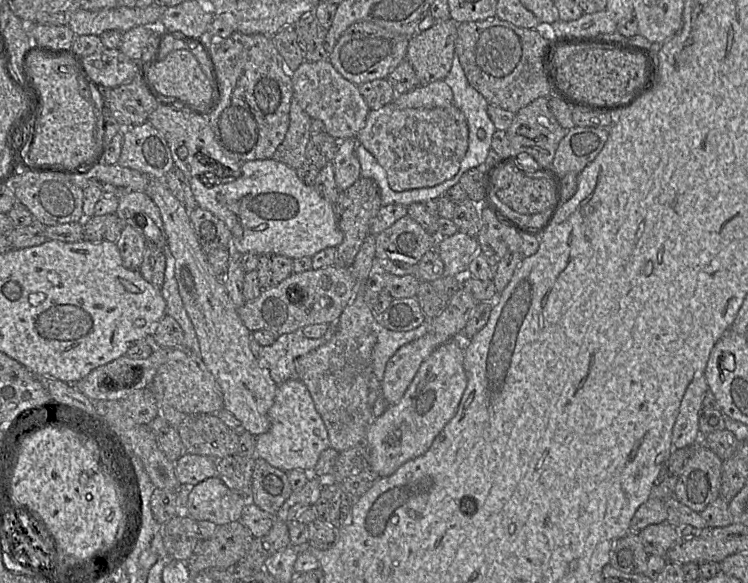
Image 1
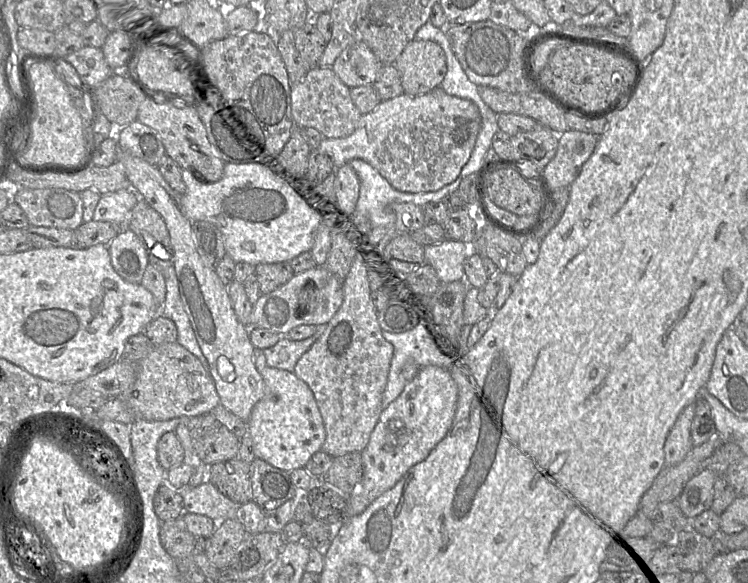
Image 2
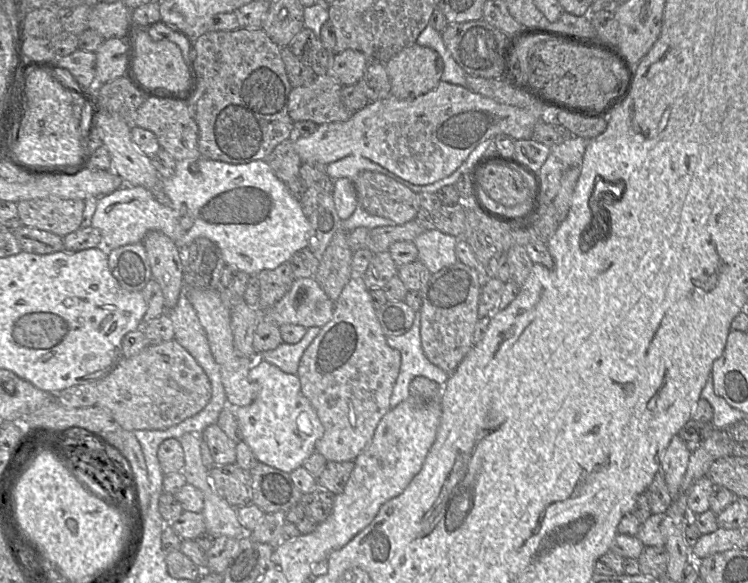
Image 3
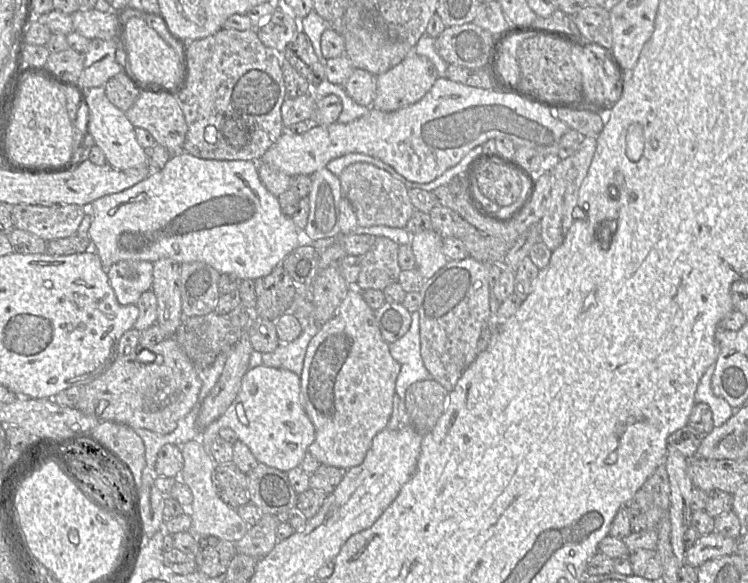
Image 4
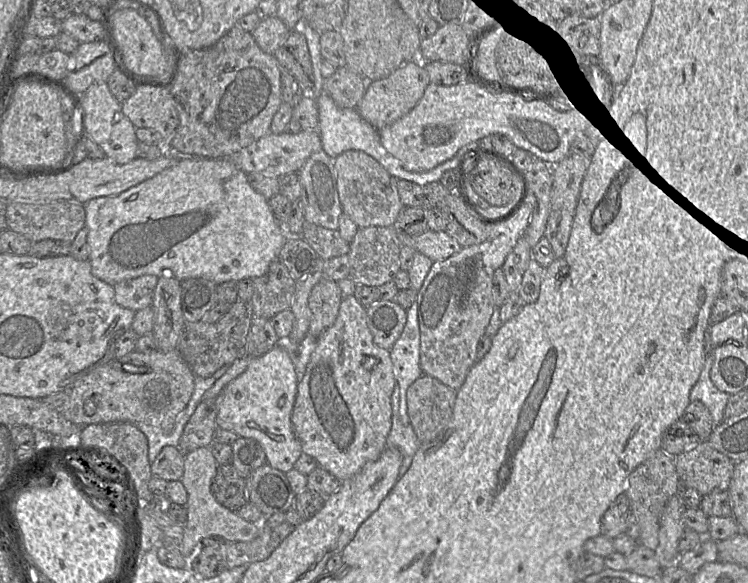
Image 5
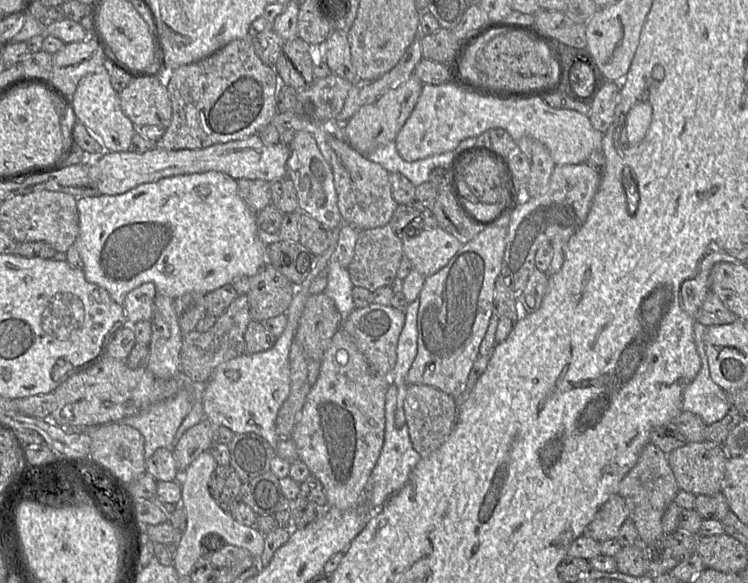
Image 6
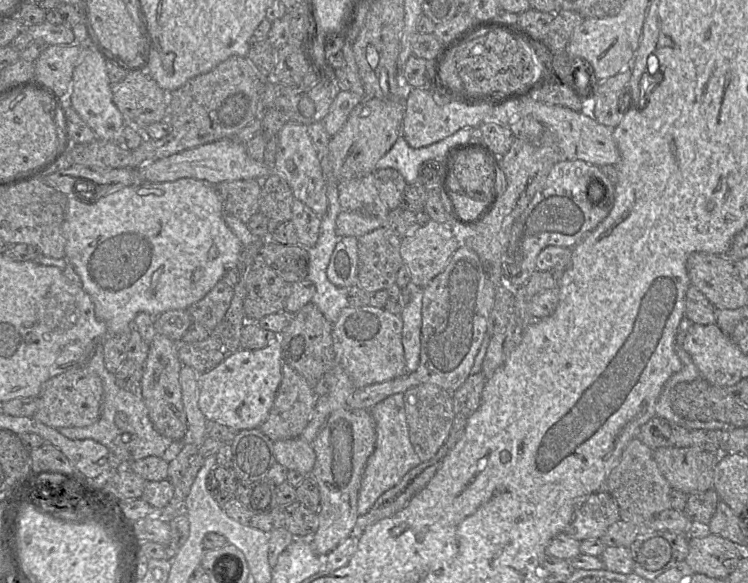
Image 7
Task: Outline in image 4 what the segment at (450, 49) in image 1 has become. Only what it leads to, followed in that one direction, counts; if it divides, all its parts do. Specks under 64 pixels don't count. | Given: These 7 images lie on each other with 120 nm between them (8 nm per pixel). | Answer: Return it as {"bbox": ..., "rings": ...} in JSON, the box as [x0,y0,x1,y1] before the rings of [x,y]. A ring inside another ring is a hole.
{"bbox":[372,51,437,112],"rings":[[[413,51],[398,65],[377,76],[372,108],[392,112],[418,102],[437,80],[437,70]]]}

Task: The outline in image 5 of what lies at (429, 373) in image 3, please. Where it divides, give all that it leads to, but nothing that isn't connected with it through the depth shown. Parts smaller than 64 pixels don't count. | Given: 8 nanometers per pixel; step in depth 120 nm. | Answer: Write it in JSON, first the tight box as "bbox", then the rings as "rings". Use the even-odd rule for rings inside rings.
{"bbox":[389,300,422,425],"rings":[[[417,300],[407,310],[404,330],[389,350],[394,377],[399,386],[399,417],[404,425],[409,425],[406,392],[409,386],[422,377],[420,367],[420,330],[418,324]]]}

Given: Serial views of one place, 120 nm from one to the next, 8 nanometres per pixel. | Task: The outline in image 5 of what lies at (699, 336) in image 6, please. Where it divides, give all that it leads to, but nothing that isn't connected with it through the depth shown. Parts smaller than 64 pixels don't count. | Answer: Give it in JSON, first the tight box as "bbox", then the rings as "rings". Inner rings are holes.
{"bbox":[689,354,730,425],"rings":[[[706,354],[706,360],[693,386],[689,402],[701,402],[709,411],[714,425],[719,425],[724,420],[723,414],[730,395],[719,391],[711,382],[709,374],[712,367],[712,357]]]}

